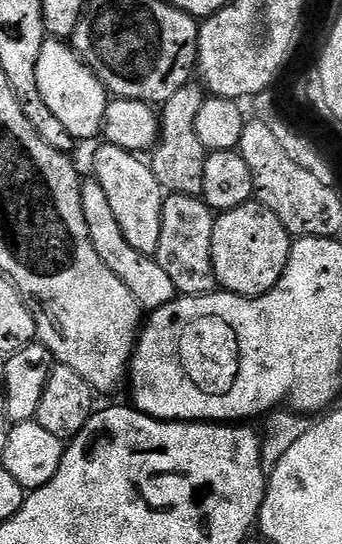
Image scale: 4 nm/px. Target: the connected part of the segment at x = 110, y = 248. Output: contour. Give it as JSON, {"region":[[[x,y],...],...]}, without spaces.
{"region":[[[86,178],[82,181],[82,205],[84,206],[84,222],[88,222],[88,234],[92,238],[92,246],[96,246],[96,254],[132,290],[136,298],[138,307],[147,313],[156,311],[158,308],[168,306],[179,295],[176,286],[172,286],[172,278],[160,270],[157,259],[152,256],[140,254],[140,250],[135,250],[128,243],[128,238],[124,238],[124,230],[116,222],[116,214],[112,214],[112,205],[104,195],[104,190],[100,190],[100,182],[93,178]]]}

